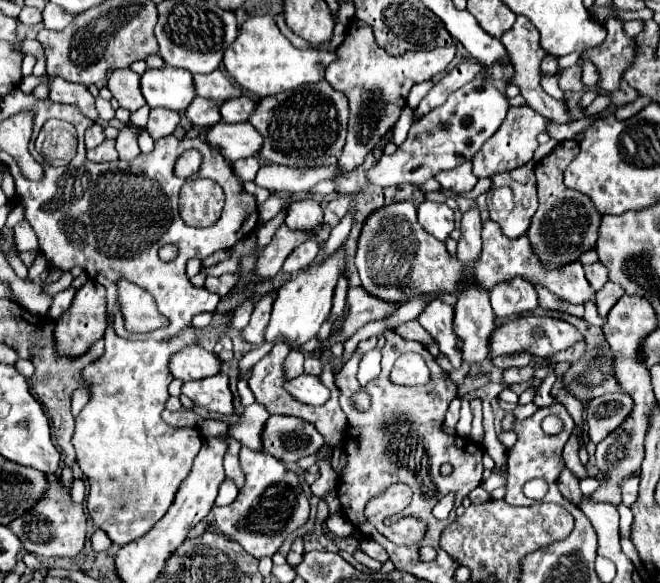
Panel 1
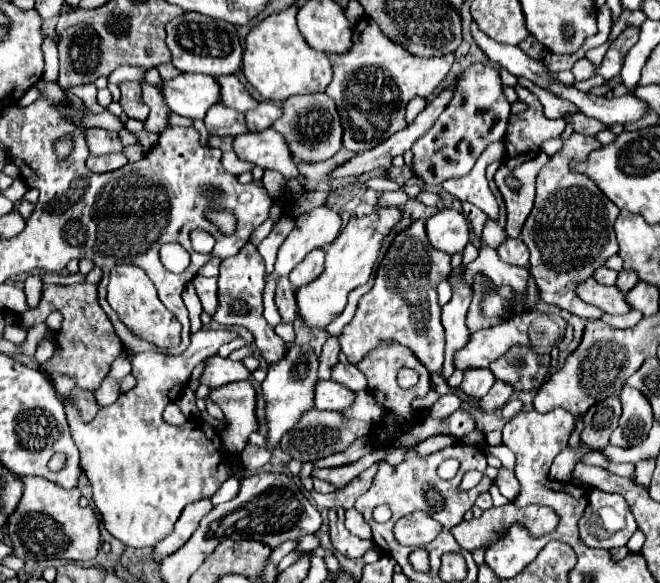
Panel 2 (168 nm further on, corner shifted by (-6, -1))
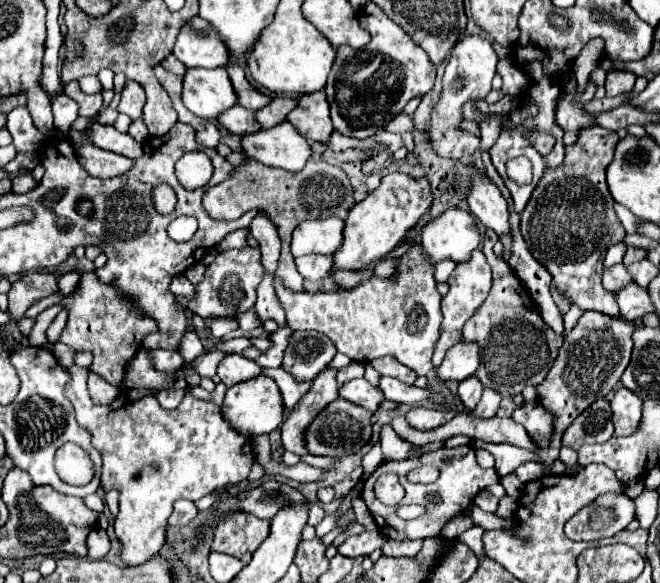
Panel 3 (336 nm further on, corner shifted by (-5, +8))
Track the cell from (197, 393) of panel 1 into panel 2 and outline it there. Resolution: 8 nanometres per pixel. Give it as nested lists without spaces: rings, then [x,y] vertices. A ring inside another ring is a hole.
[[[249,380],[241,384],[227,384],[225,388],[217,388],[211,392],[211,398],[219,404],[225,414],[225,432],[221,434],[225,450],[231,454],[239,454],[249,436],[259,428],[255,416],[257,394]]]

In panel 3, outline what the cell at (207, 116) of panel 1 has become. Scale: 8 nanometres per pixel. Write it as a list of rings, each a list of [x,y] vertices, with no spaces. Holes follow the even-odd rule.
[[[240,105],[230,107],[228,111],[224,111],[224,115],[220,115],[218,123],[220,123],[222,127],[226,127],[230,133],[238,133],[238,135],[254,133],[254,131],[260,129],[260,123],[256,121],[254,111],[246,111],[246,109],[240,107]]]

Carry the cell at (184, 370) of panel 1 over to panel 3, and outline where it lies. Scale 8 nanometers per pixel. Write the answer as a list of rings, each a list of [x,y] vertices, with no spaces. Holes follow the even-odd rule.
[[[226,355],[220,363],[218,363],[218,377],[222,379],[222,383],[226,387],[232,387],[240,381],[246,381],[246,379],[252,379],[256,375],[262,373],[262,367],[256,365],[254,361],[242,357],[242,355]]]

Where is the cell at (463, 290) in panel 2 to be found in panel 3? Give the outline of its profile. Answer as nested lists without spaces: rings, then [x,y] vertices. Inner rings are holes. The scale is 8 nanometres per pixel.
[[[480,249],[472,251],[472,259],[468,259],[468,263],[458,263],[456,265],[456,269],[452,271],[452,275],[448,277],[448,285],[450,285],[450,291],[442,297],[442,315],[444,315],[444,321],[442,321],[442,335],[440,335],[438,343],[436,343],[434,357],[432,357],[434,367],[440,367],[446,351],[462,339],[462,325],[482,305],[482,301],[486,299],[486,295],[490,291],[490,285],[492,285],[490,265],[486,263],[486,257],[482,255]]]

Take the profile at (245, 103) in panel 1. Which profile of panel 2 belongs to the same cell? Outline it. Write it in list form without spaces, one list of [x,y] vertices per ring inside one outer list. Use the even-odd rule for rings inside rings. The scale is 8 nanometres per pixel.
[[[261,102],[253,112],[247,112],[245,118],[247,118],[247,128],[251,132],[263,132],[267,128],[273,126],[273,122],[277,118],[281,118],[283,110],[281,106],[277,104],[269,104],[269,102]]]

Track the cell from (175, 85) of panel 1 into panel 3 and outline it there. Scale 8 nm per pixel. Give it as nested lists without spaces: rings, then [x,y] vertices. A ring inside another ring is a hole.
[[[188,69],[184,75],[182,103],[202,119],[216,119],[236,103],[236,93],[226,69]]]

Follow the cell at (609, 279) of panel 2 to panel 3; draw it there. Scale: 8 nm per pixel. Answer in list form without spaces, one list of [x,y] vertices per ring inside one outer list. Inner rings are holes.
[[[616,265],[616,267],[604,267],[604,275],[602,275],[602,285],[608,291],[616,291],[622,285],[630,283],[630,275],[626,271],[624,265]]]

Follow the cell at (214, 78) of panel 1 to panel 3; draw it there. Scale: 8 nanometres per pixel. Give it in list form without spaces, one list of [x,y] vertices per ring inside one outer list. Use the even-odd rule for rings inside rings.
[[[228,65],[226,67],[230,79],[232,79],[232,85],[234,85],[234,91],[238,95],[238,105],[250,109],[250,111],[258,111],[260,107],[264,107],[270,97],[262,95],[260,91],[256,91],[244,77],[244,71],[238,67],[238,65]]]

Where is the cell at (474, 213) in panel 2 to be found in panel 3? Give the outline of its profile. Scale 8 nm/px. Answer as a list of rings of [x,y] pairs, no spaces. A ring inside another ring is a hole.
[[[486,229],[482,241],[482,253],[492,267],[492,289],[486,301],[476,309],[476,315],[468,319],[462,327],[464,341],[476,341],[480,345],[480,367],[476,377],[484,387],[500,391],[504,397],[518,395],[526,385],[538,385],[544,381],[550,371],[560,347],[562,335],[556,335],[540,317],[530,293],[514,277],[506,261],[500,261],[492,247],[498,241],[498,235],[492,229]]]

